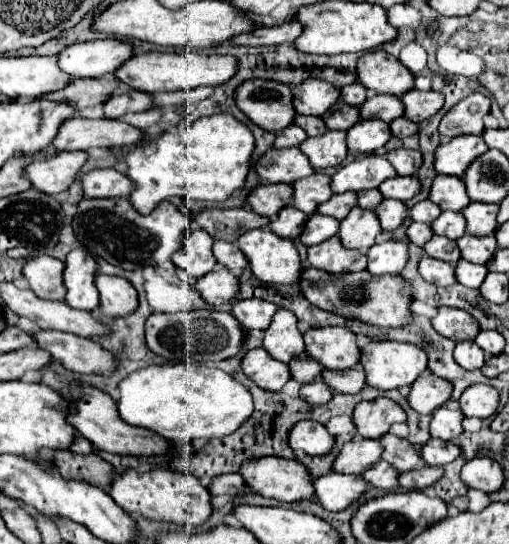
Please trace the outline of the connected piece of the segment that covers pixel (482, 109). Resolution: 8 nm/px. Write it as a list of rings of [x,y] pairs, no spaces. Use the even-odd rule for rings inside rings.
[[[473,93],[461,103],[457,103],[441,119],[439,133],[443,141],[449,141],[459,135],[469,135],[469,133],[481,135],[485,131],[483,117],[489,113],[489,109],[491,109],[491,99],[481,93]]]

